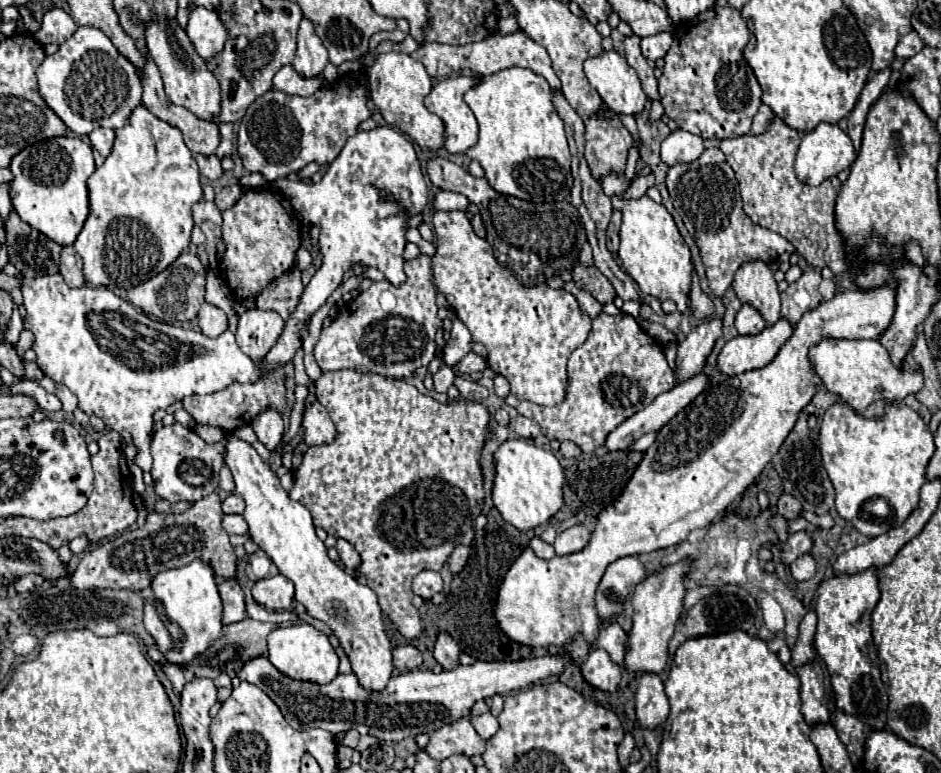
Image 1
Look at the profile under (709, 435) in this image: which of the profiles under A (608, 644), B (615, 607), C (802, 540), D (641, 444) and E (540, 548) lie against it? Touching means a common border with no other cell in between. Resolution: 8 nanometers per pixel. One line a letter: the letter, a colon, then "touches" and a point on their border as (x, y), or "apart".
A: touches (597, 636)
B: touches (600, 581)
C: apart
D: touches (651, 444)
E: touches (538, 555)

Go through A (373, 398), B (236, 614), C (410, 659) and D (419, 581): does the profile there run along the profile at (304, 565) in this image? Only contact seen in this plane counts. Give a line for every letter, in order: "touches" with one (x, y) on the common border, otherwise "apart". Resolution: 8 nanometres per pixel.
A: touches (304, 506)
B: apart
C: touches (391, 658)
D: apart

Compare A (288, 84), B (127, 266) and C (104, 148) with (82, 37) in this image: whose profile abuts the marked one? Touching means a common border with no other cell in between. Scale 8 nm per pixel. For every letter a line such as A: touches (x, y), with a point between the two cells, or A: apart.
A: apart
B: touches (128, 117)
C: touches (101, 126)

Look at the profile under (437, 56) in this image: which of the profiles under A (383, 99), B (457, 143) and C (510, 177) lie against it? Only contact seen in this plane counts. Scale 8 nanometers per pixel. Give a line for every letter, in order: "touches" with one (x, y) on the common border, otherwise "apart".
A: touches (423, 65)
B: touches (447, 77)
C: touches (521, 66)

